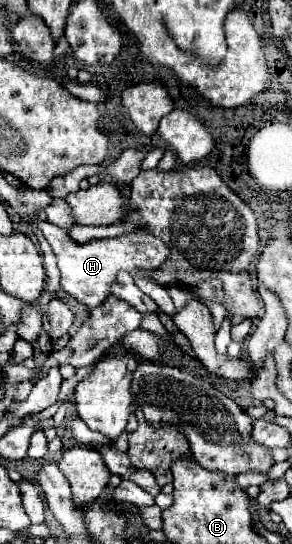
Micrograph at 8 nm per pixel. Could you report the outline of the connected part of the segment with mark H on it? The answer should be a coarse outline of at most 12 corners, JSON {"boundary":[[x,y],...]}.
{"boundary":[[34,220],[52,246],[60,286],[88,308],[118,272],[148,278],[168,260],[152,232],[74,242]]}

